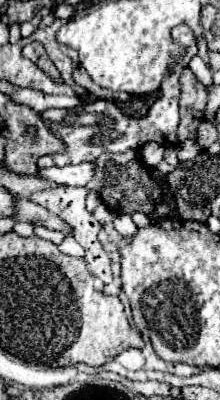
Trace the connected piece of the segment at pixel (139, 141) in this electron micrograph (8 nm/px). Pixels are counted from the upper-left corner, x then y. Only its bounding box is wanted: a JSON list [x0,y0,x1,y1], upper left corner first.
[38,25,196,169]

